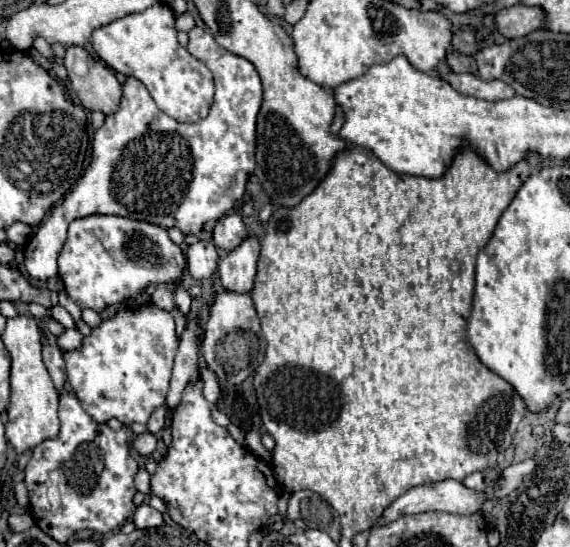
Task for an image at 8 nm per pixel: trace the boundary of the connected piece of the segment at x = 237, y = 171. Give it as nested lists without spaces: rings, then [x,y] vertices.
[[[193,27],[193,29],[189,31],[187,51],[189,51],[193,57],[197,57],[199,61],[203,61],[203,63],[211,69],[211,73],[213,73],[213,79],[215,79],[215,99],[213,99],[213,105],[211,105],[209,115],[207,115],[205,119],[201,119],[199,123],[179,123],[179,121],[175,121],[173,117],[169,117],[169,115],[165,115],[163,111],[159,111],[159,107],[155,105],[155,101],[153,101],[153,97],[149,95],[147,87],[145,87],[139,79],[127,77],[127,81],[125,81],[125,85],[123,85],[123,99],[121,99],[119,111],[113,113],[113,115],[107,115],[103,127],[99,127],[99,129],[95,131],[95,139],[93,139],[93,145],[91,145],[91,161],[89,161],[89,167],[85,169],[83,177],[77,181],[77,185],[63,197],[63,203],[61,203],[61,205],[55,205],[53,211],[51,211],[51,215],[49,215],[49,219],[37,227],[37,233],[35,233],[35,239],[33,239],[35,249],[33,249],[31,255],[25,255],[25,269],[27,273],[31,275],[31,279],[35,279],[35,281],[47,281],[47,279],[51,279],[51,277],[57,275],[57,255],[59,255],[61,247],[65,245],[67,227],[69,227],[71,221],[75,221],[75,219],[79,219],[79,217],[87,217],[87,215],[95,215],[95,213],[119,215],[119,217],[129,217],[129,219],[139,219],[139,221],[155,223],[155,225],[161,225],[161,227],[165,227],[165,229],[177,227],[177,229],[181,229],[185,235],[189,235],[189,233],[199,235],[199,231],[203,229],[203,225],[205,225],[207,221],[217,221],[217,219],[223,217],[225,213],[233,211],[233,203],[235,203],[239,197],[243,197],[247,179],[249,179],[249,175],[253,173],[253,167],[255,167],[255,159],[253,159],[253,151],[255,151],[255,119],[257,119],[257,113],[259,113],[259,107],[261,107],[261,79],[259,79],[259,73],[257,73],[257,69],[253,67],[253,63],[247,61],[245,57],[239,57],[239,55],[229,53],[227,49],[219,47],[217,41],[213,39],[213,35],[211,35],[207,29],[203,29],[203,27]]]

